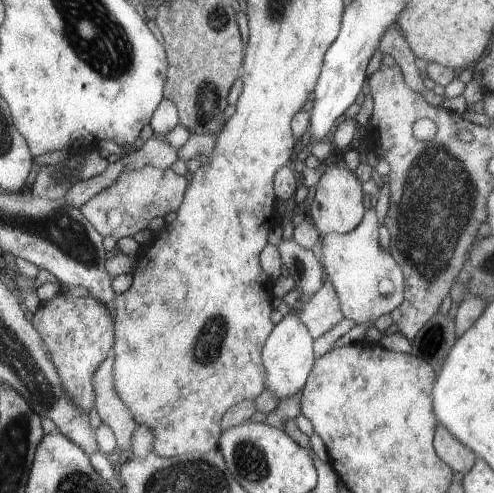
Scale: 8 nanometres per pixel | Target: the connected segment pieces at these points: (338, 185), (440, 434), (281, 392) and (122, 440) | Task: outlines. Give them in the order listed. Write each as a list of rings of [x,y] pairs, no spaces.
[[[346,164],[330,166],[316,185],[314,200],[309,205],[307,217],[321,236],[331,233],[345,234],[351,232],[362,222],[364,217],[364,204],[362,204],[362,186],[354,178],[352,172],[344,168]]]
[[[442,426],[436,430],[435,448],[440,459],[456,473],[466,475],[478,460],[474,452],[463,446],[450,431]]]
[[[284,310],[284,318],[276,324],[262,351],[262,362],[267,372],[264,384],[266,384],[266,390],[278,400],[290,398],[303,390],[314,366],[313,342],[313,336],[299,316]]]
[[[114,347],[95,379],[98,392],[97,410],[103,423],[110,424],[115,429],[119,448],[122,451],[130,451],[134,432],[140,424],[135,422],[134,416],[117,390],[116,370],[117,354]]]

